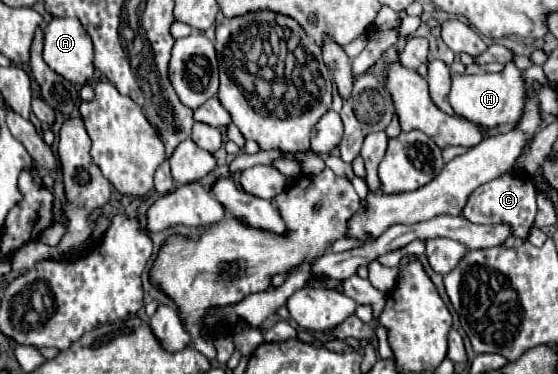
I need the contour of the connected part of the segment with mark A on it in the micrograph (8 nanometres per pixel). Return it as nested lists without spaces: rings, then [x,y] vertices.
[[[54,17],[46,29],[44,29],[44,61],[48,63],[50,69],[54,69],[58,75],[72,83],[84,85],[92,73],[92,41],[90,35],[84,31],[82,23],[76,17]]]

